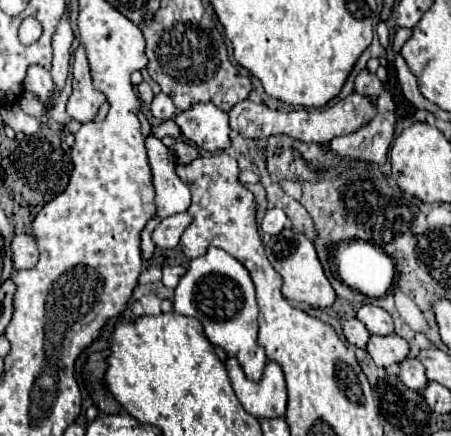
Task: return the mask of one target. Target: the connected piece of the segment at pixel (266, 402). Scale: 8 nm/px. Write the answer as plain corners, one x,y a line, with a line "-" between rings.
229,358
225,362
233,390
243,404
243,408
255,418
283,418
287,404
285,404
285,378
281,366
275,362
267,362
261,382
251,382
245,378
239,362

